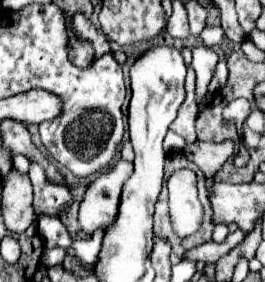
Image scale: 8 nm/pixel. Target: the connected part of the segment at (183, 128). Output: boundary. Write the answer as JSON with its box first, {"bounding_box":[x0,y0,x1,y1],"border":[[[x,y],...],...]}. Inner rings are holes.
{"bounding_box":[170,68,198,144],"border":[[[187,68],[187,77],[185,81],[186,98],[178,110],[176,120],[172,122],[170,130],[182,136],[188,144],[196,142],[196,130],[194,122],[198,118],[198,106],[196,106],[196,76],[194,70]]]}

